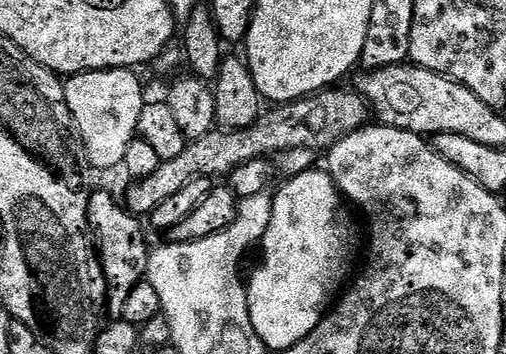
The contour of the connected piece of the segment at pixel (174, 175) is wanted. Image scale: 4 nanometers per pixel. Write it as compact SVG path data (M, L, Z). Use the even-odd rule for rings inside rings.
M331 87L321 93L311 93L298 101L287 101L277 107L270 107L247 129L223 129L215 127L202 137L195 137L176 155L176 159L162 161L152 175L131 180L130 190L124 196L124 204L135 215L148 215L160 203L192 179L209 177L222 179L233 169L257 157L269 158L283 153L286 149L304 147L315 151L329 150L340 139L364 128L371 120L372 110L365 97L353 88Z

